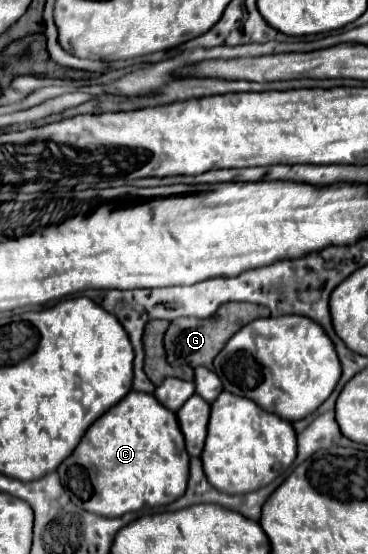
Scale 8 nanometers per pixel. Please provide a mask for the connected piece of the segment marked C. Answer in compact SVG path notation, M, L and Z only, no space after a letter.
M131 390L129 396L89 426L79 446L67 460L61 462L57 472L63 488L69 492L69 498L97 516L117 518L127 512L171 504L185 494L189 480L189 454L185 452L185 440L177 424L177 414L169 412L159 400L155 400L153 394Z

